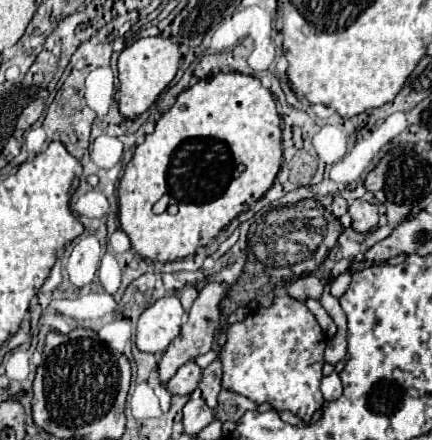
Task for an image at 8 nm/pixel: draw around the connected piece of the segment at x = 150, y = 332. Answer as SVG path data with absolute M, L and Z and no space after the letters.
M177 296L159 298L139 318L137 348L141 352L159 352L179 334L183 320L183 306Z

